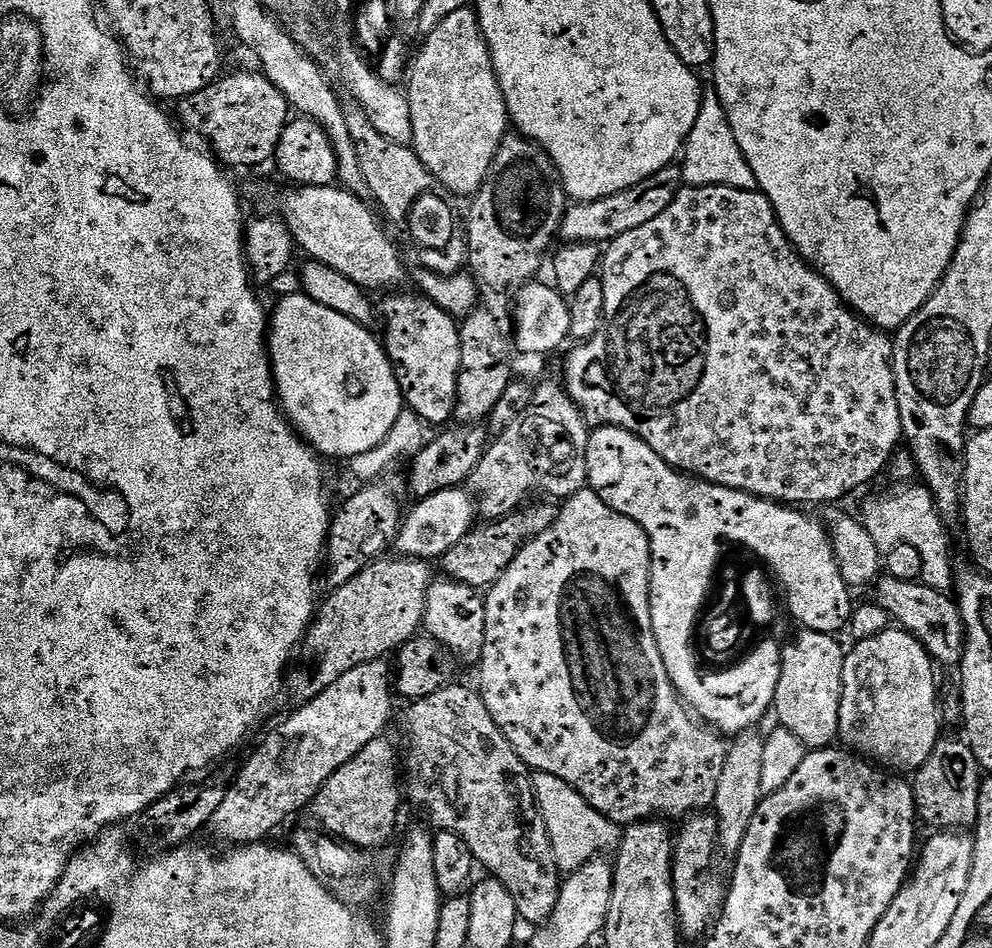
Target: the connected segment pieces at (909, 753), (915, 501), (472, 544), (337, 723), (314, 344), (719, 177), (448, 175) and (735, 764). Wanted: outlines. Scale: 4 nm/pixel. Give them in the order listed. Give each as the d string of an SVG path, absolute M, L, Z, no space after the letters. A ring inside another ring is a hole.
M889 626L882 634L851 646L852 652L850 648L844 658L844 678L840 686L839 739L842 744L844 740L843 747L861 758L867 757L881 769L895 770L900 774L915 773L926 758L930 758L937 740L942 736L940 720L936 717L937 669L932 657L909 632L899 626Z
M908 488L901 496L870 501L864 508L868 517L863 517L862 523L881 550L897 545L914 546L918 554L922 554L923 583L929 588L937 588L939 592L947 593L954 584L954 567L952 568L951 562L948 561L948 552L944 549L945 525L936 510L936 501L933 500L932 493L927 490L919 491Z
M536 504L533 508L527 508L514 511L500 520L477 523L472 531L464 535L462 542L446 550L442 557L443 575L449 580L457 580L477 590L491 588L492 583L504 573L506 566L510 566L510 562L520 553L521 548L556 521L555 507Z
M387 659L371 660L362 666L354 666L338 682L326 686L322 694L312 700L301 703L300 708L280 728L280 740L272 740L264 748L264 761L259 764L252 760L240 772L236 785L228 788L222 806L214 810L214 818L210 818L207 831L212 832L216 840L221 840L227 846L242 844L258 844L269 839L268 835L275 830L276 824L283 822L287 816L295 814L299 808L307 809L312 799L322 790L322 786L350 758L354 758L372 740L381 739L384 727L392 716L392 696L394 697L394 672L388 669ZM260 808L268 820L256 820L260 816Z
M288 296L276 309L271 309L268 325L268 358L272 361L272 378L276 385L278 403L295 431L321 457L345 456L351 458L374 450L394 430L401 412L405 411L400 380L384 345L372 333L371 327L322 306L309 296Z
M704 98L700 101L698 118L690 130L682 149L682 180L693 188L737 188L753 191L756 179L730 130L726 110L715 98Z
M471 7L454 10L454 14L442 18L442 22L431 28L427 35L420 53L417 56L415 53L406 76L406 95L412 123L411 147L415 148L418 158L428 167L432 177L444 187L445 193L453 197L471 198L492 172L494 158L509 131L508 108L496 81L496 71L492 68L480 23Z
M740 734L731 741L728 757L722 766L722 778L718 778L718 794L714 805L714 819L719 832L718 844L729 854L739 852L746 838L746 830L754 818L762 799L762 754L765 737L756 734Z

